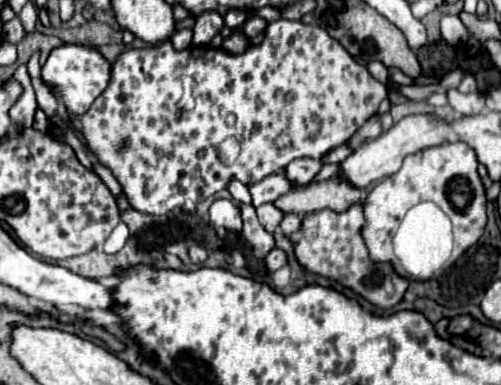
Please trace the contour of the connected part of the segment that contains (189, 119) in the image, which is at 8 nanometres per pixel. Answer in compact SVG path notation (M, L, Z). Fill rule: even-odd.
M276 20L272 24L268 24L268 30L266 30L266 36L260 44L256 46L250 46L244 54L228 54L226 50L216 50L216 48L210 48L210 46L190 46L182 52L176 52L172 48L172 44L166 40L162 44L156 44L156 46L150 46L150 48L142 48L142 50L128 50L124 52L122 56L118 56L112 64L112 80L108 84L108 88L94 100L92 108L80 116L80 130L84 134L84 138L88 140L88 146L90 150L96 154L98 162L106 168L112 170L112 174L116 176L116 180L120 182L124 194L128 196L128 202L132 204L132 208L140 210L140 212L146 212L146 214L166 214L170 212L172 208L176 206L182 206L186 200L204 200L204 198L210 198L214 192L226 188L226 184L232 180L232 178L238 178L240 182L244 184L252 184L252 182L258 182L262 180L264 176L268 174L282 174L284 172L284 166L288 162L292 162L294 158L300 158L300 156L308 156L308 158L314 158L314 160L320 160L320 156L324 152L328 152L330 148L334 146L340 146L340 144L346 144L352 134L372 116L376 114L378 110L378 104L388 96L388 88L378 82L376 78L372 78L372 74L366 70L366 66L358 64L350 54L346 54L346 50L342 50L342 46L338 46L338 42L334 42L334 38L330 38L326 34L326 30L322 30L320 26L314 26L314 24L302 24L302 22L294 22L294 20ZM182 76L192 76L196 86L194 86L194 100L196 100L196 106L192 110L180 110L178 108L178 102L182 98ZM228 136L234 136L236 140L240 140L240 156L236 158L236 162L232 166L226 166L220 162L218 154L216 154L216 146L228 138Z

